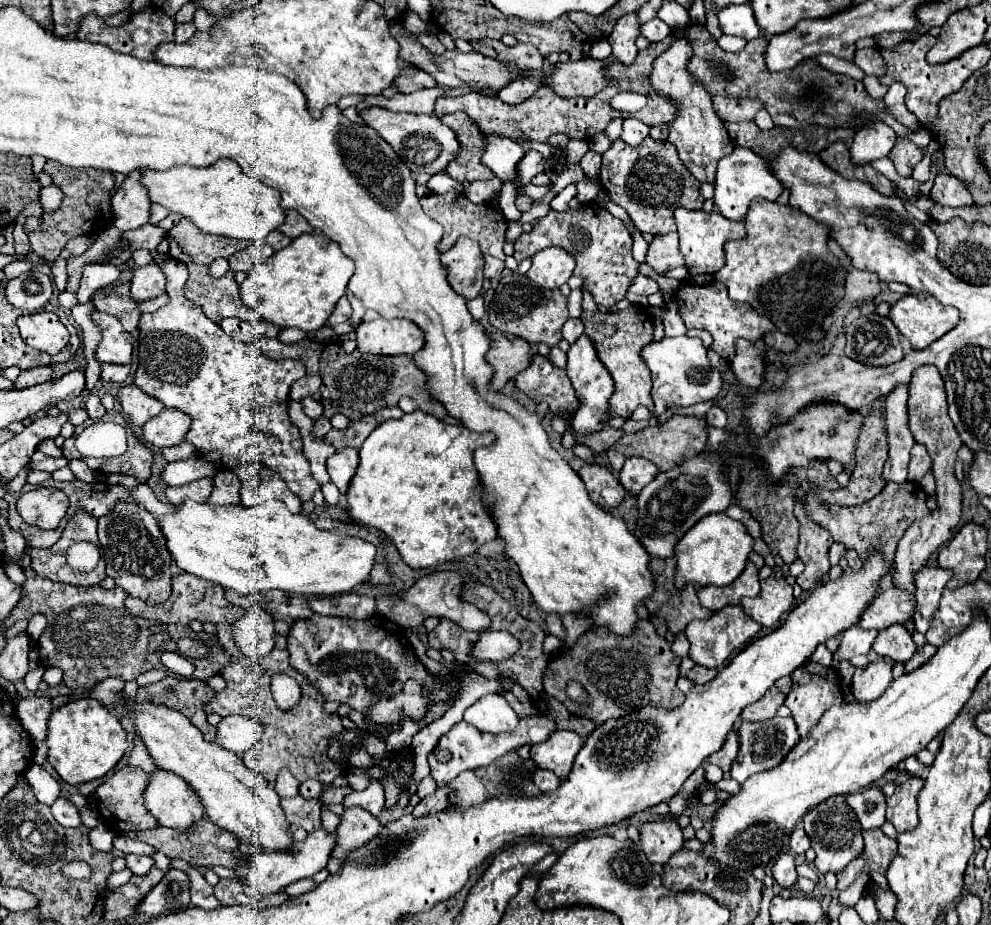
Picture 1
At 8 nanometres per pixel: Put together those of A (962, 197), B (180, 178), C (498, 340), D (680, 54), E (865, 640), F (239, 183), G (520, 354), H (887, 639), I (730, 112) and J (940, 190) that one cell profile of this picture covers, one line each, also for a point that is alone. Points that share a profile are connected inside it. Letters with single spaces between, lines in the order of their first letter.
A J
B F
C G
D
E
H
I

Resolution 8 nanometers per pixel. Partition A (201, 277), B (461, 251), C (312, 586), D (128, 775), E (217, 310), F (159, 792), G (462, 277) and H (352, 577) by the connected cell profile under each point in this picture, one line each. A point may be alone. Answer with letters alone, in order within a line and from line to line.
A E
B G
C H
D
F

